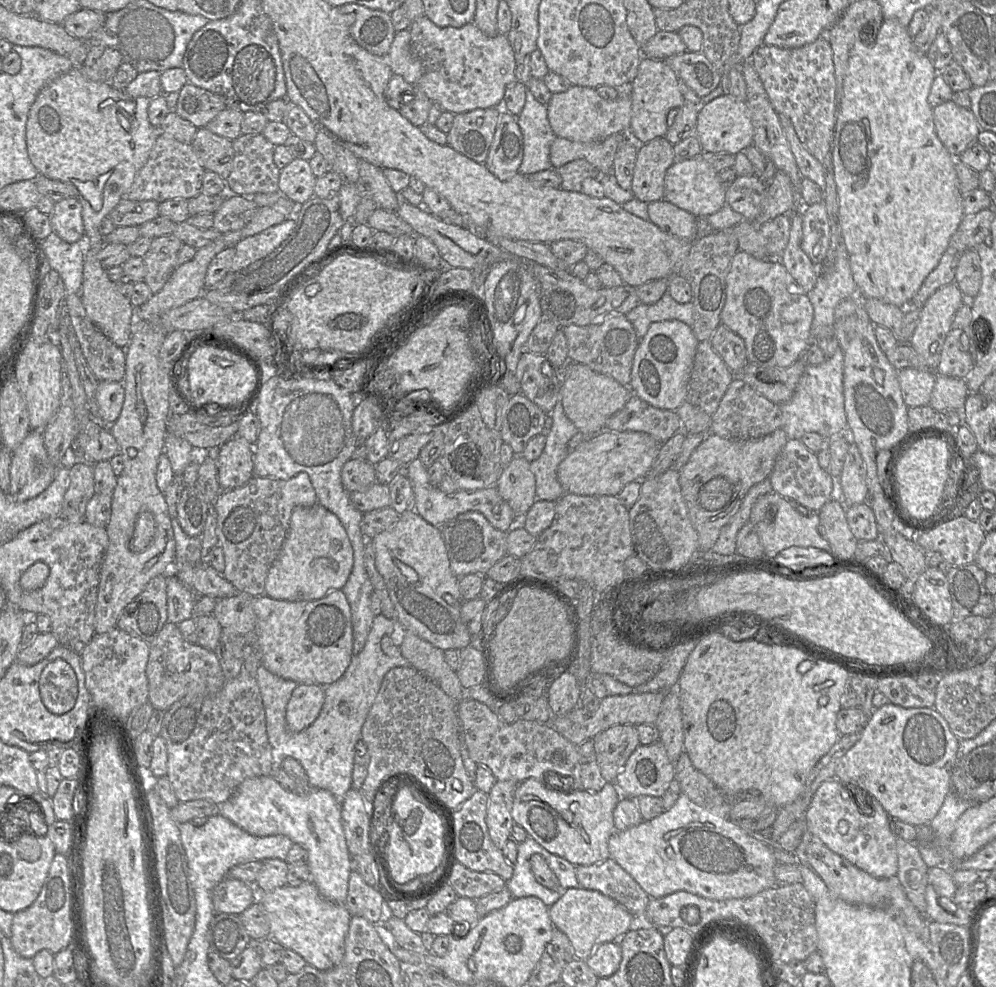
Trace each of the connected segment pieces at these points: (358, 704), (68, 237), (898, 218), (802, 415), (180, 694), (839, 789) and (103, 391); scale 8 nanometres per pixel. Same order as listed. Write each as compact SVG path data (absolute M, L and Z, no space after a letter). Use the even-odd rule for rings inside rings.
M384 615L374 616L372 627L367 636L362 650L352 656L351 662L344 674L334 683L324 688L324 703L316 720L306 729L299 733L292 733L286 726L286 707L293 690L298 683L289 679L279 677L268 671L263 665L257 668L256 681L260 690L266 717L266 729L268 741L271 745L272 761L274 769L281 767L282 761L286 757L296 759L304 769L307 781L313 789L325 789L330 791L341 804L345 794L352 788L352 769L355 754L355 745L361 740L362 726L366 720L368 712L381 687L386 673L395 667L410 666L409 662L401 655L399 645L402 641L403 630L397 625L396 620L390 620ZM390 636L393 645L399 650L400 654L395 657L385 655L381 649L381 639Z
M76 198L56 202L48 216L53 233L60 239L67 243L85 242L82 206Z
M884 19L875 43L872 46L867 46L867 44L868 42L864 37L863 39L858 38L850 51L848 68L836 113L832 164L838 194L841 233L849 255L851 272L861 294L860 298L873 298L900 308L906 308L907 305L910 305L911 300L917 294L924 280L939 264L949 246L950 238L957 231L963 219L962 194L958 188L955 159L950 155L936 134L933 109L928 102L932 83L938 72L927 56L916 51L913 37L909 34L908 27L904 27L896 19Z
M838 348L835 354L826 359L819 366L807 365L795 392L790 400L780 405L783 416L783 430L789 440L801 440L801 438L810 432L814 432L822 436L825 440L834 439L839 435L845 435L848 422L845 412L845 398L843 387L843 369L844 369L844 353Z
M165 623L158 636L148 644L148 702L155 710L167 711L185 696L214 695L227 680L215 653L187 642L174 623Z
M836 778L825 781L815 793L804 819L809 832L859 869L877 878L897 874L893 820L868 791L848 788Z
M98 382L95 394L96 415L101 422L110 425L116 421L123 406L124 392L121 382Z

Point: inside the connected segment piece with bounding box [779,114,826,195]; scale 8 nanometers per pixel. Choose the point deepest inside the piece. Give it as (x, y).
(809, 167)

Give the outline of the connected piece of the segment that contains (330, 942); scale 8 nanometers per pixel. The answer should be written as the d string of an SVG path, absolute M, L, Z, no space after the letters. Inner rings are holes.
M313 882L299 887L285 885L269 892L255 887L255 902L260 903L267 914L270 937L300 955L309 965L327 971L342 961L352 916L344 904L322 896Z

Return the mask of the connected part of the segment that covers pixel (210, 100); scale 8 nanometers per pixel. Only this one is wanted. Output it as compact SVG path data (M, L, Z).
M186 83L179 92L174 112L199 130L225 108L222 96Z

